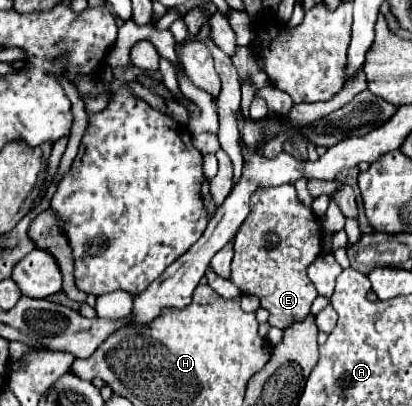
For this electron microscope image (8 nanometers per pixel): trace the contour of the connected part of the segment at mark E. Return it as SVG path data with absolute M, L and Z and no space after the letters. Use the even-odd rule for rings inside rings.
M295 186L259 190L251 196L251 212L235 236L235 256L231 262L231 282L243 294L255 294L269 312L269 324L281 330L309 314L317 290L307 278L307 266L323 252L321 220L311 208L299 202Z

